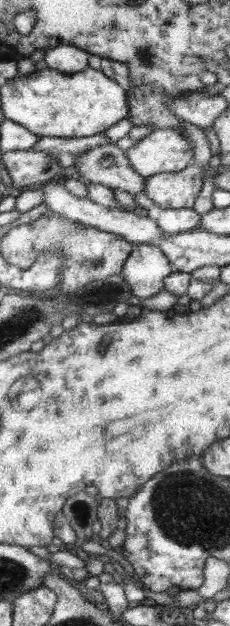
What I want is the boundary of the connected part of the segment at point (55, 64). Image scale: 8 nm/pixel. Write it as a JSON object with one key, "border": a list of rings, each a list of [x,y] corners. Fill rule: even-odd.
{"border":[[[60,45],[46,51],[44,62],[50,70],[62,71],[63,73],[82,72],[88,69],[89,51],[72,45]]]}

